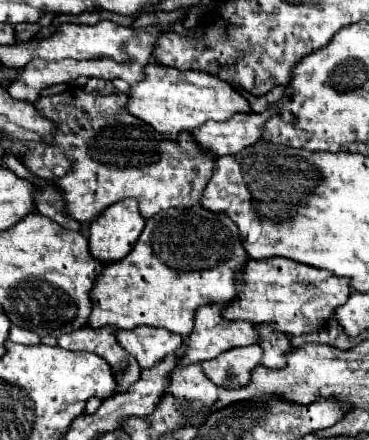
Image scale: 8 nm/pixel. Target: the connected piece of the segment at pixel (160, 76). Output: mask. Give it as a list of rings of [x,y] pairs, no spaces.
[[[152,62],[144,70],[144,80],[132,86],[128,96],[128,112],[146,120],[154,130],[172,140],[176,140],[180,132],[190,132],[208,120],[224,122],[230,120],[236,112],[252,112],[248,98],[218,76],[200,70],[180,72],[176,68],[158,66]]]

